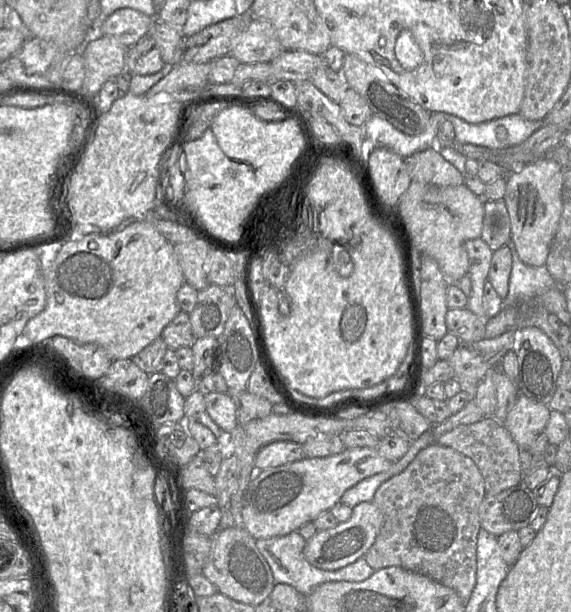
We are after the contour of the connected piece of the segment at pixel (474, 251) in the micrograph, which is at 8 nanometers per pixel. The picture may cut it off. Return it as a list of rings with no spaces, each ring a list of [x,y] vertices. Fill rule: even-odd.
[[[481,238],[468,240],[465,248],[469,257],[468,275],[471,281],[467,308],[481,319],[487,320],[484,307],[484,285],[488,278],[493,251]]]

